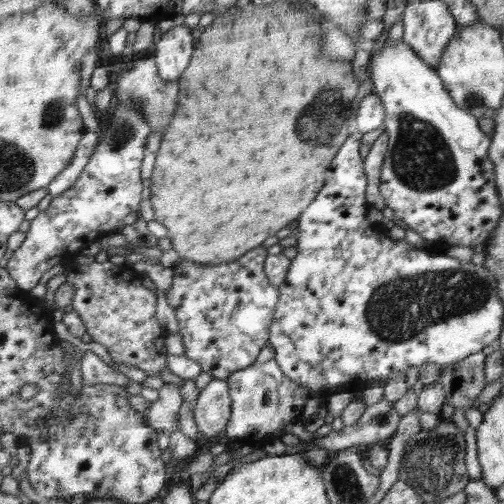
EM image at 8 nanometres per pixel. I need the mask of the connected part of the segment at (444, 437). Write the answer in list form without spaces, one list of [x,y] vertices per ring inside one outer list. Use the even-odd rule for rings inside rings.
[[[452,421],[439,423],[428,431],[421,429],[418,435],[412,436],[404,448],[399,479],[407,482],[424,502],[442,502],[453,494],[463,491],[468,481],[465,456],[466,440],[464,430],[459,429]]]

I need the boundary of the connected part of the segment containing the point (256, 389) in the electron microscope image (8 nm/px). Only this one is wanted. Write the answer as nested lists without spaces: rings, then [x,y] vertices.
[[[268,344],[264,347],[258,360],[252,363],[250,367],[243,368],[230,375],[227,378],[227,384],[231,399],[231,416],[224,432],[229,440],[238,440],[244,446],[245,444],[248,444],[248,446],[258,444],[257,446],[262,448],[268,442],[280,439],[285,434],[283,433],[279,438],[275,438],[274,433],[279,432],[294,420],[306,417],[305,405],[311,399],[310,390],[299,384],[299,381],[292,380],[283,372],[283,369],[279,367],[278,360],[276,360],[273,345]]]

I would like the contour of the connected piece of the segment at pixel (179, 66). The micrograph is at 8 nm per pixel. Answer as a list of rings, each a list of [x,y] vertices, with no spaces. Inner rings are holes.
[[[184,25],[172,27],[161,34],[160,42],[154,46],[150,55],[158,65],[159,75],[164,80],[179,79],[184,68],[188,66],[190,56],[195,52],[191,30]]]

